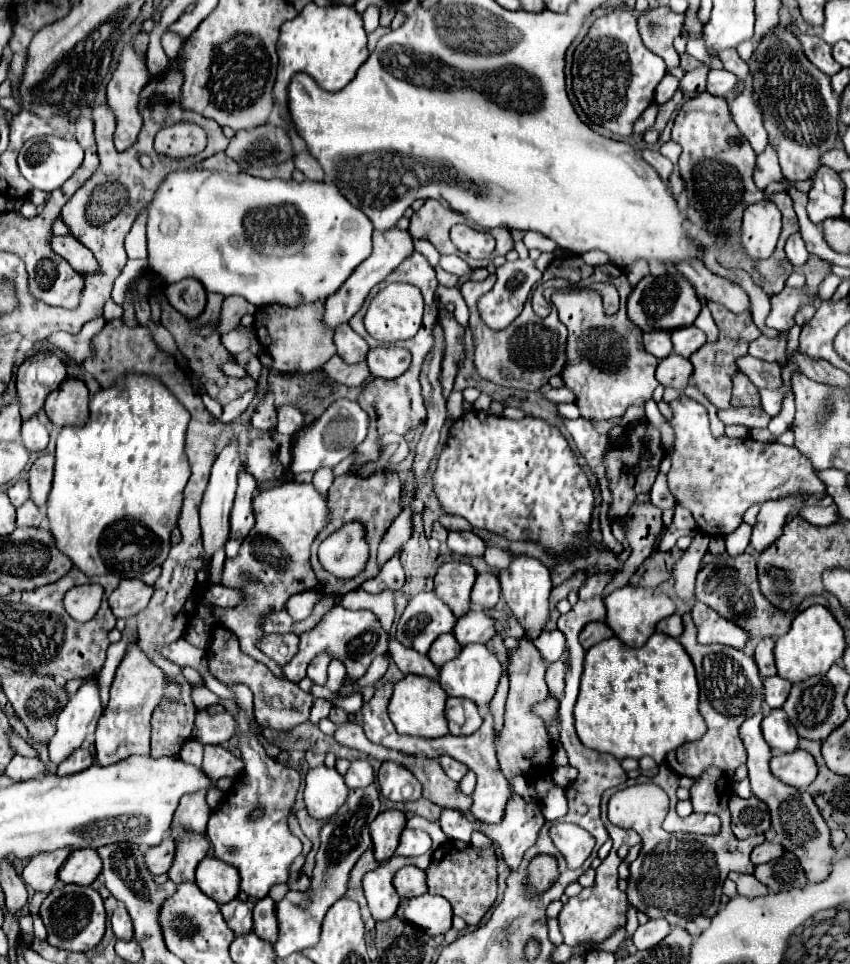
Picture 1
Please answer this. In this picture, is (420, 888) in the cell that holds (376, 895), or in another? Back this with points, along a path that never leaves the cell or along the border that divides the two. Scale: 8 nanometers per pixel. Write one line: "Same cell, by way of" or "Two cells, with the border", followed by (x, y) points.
Two cells, with the border (400, 899), (392, 883), (395, 874), (401, 868), (408, 865), (423, 867)

